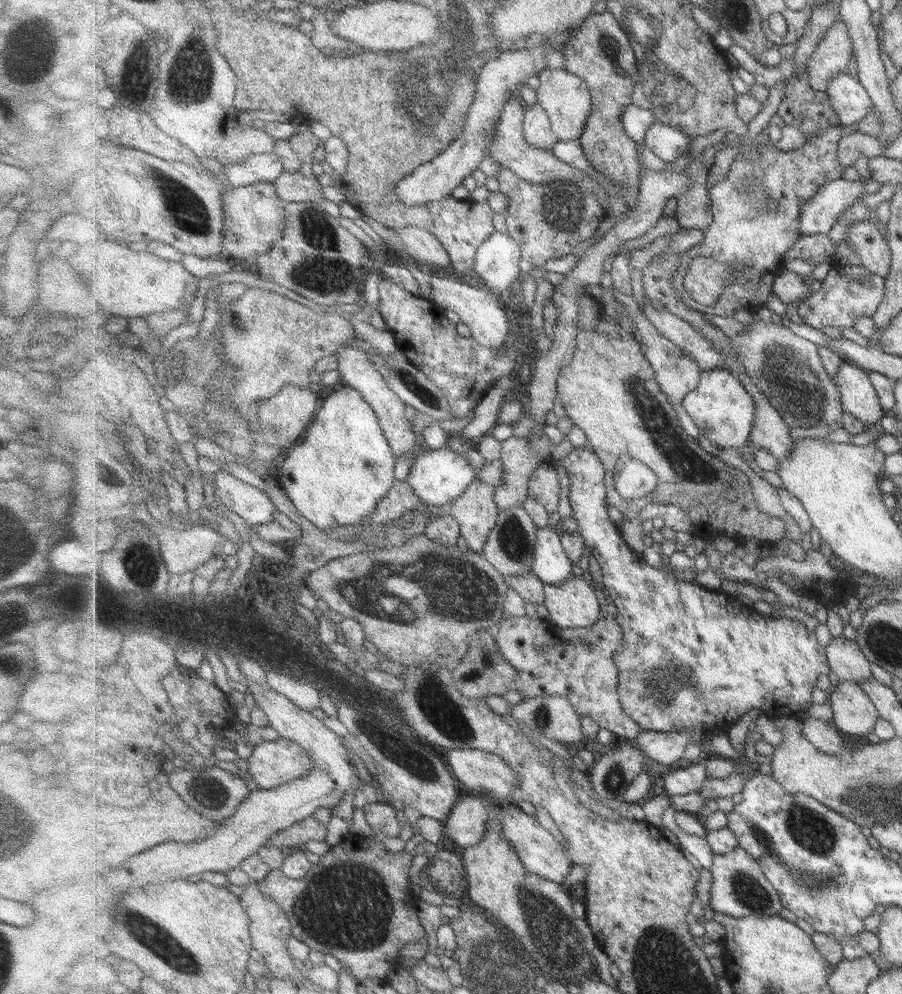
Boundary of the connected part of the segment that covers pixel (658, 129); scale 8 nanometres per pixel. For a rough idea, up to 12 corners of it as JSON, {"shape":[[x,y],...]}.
{"shape":[[657,121],[645,135],[665,163],[686,154],[692,138]]}

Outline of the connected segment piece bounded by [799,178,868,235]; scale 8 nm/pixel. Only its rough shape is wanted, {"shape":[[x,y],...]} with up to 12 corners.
{"shape":[[865,181],[823,185],[801,209],[803,235],[830,234],[867,193]]}

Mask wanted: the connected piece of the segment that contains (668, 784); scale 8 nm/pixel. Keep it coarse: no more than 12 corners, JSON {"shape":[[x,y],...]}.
{"shape":[[703,764],[669,773],[664,780],[669,795],[698,792],[707,780]]}

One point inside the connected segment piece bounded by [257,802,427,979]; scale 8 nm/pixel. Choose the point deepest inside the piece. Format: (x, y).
(355, 903)

